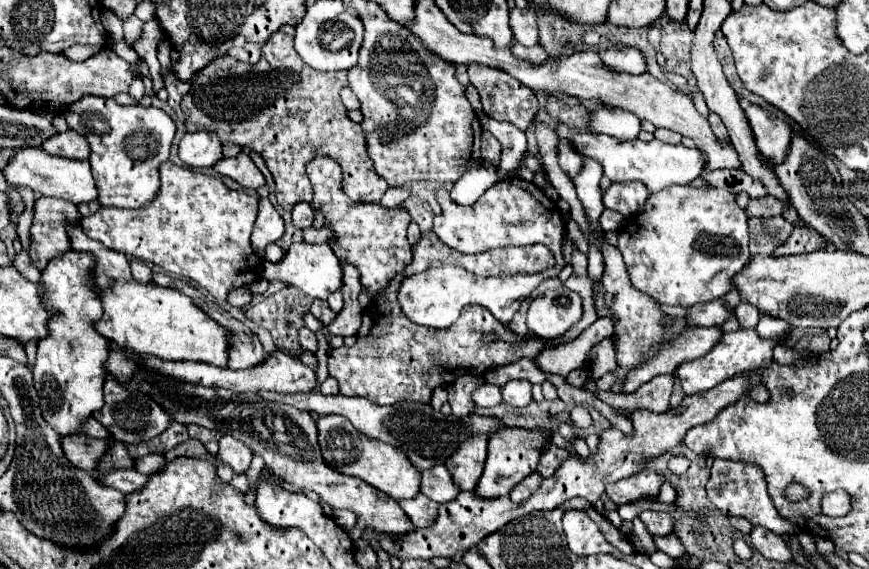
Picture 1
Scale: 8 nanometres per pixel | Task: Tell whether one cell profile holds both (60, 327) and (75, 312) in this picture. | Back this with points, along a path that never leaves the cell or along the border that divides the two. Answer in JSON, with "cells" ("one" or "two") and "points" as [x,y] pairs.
{"cells":"one","points":[[69,321]]}

